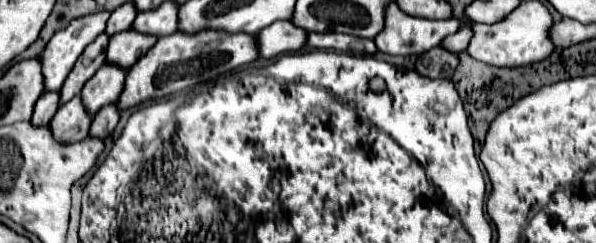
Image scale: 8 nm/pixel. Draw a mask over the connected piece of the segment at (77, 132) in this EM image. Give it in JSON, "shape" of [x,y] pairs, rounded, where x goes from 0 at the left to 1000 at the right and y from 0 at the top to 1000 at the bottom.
{"shape":[[[134,391],[117,407],[111,432],[104,432],[94,473],[84,498],[87,539],[94,547],[97,580],[107,588],[128,588],[141,564],[148,564],[151,514],[154,514],[154,473],[144,457]]]}

